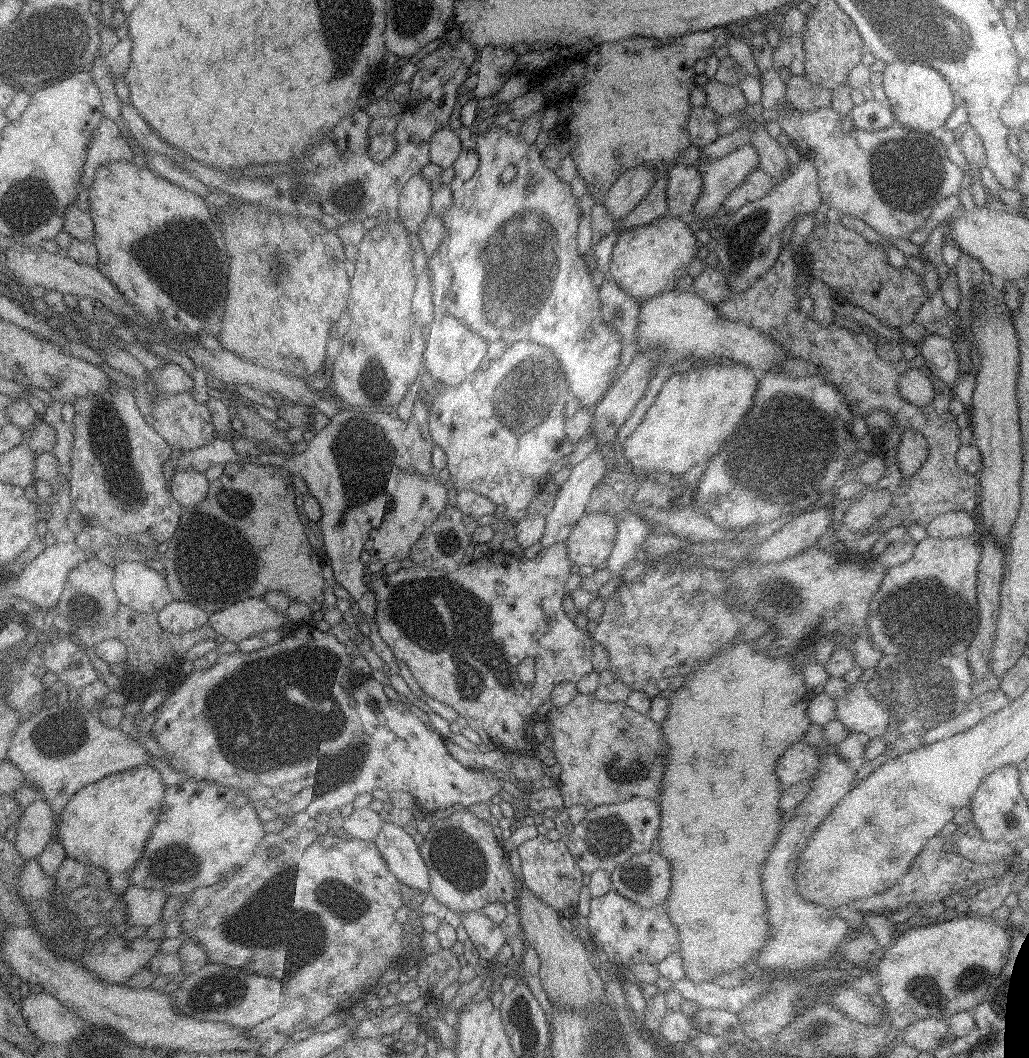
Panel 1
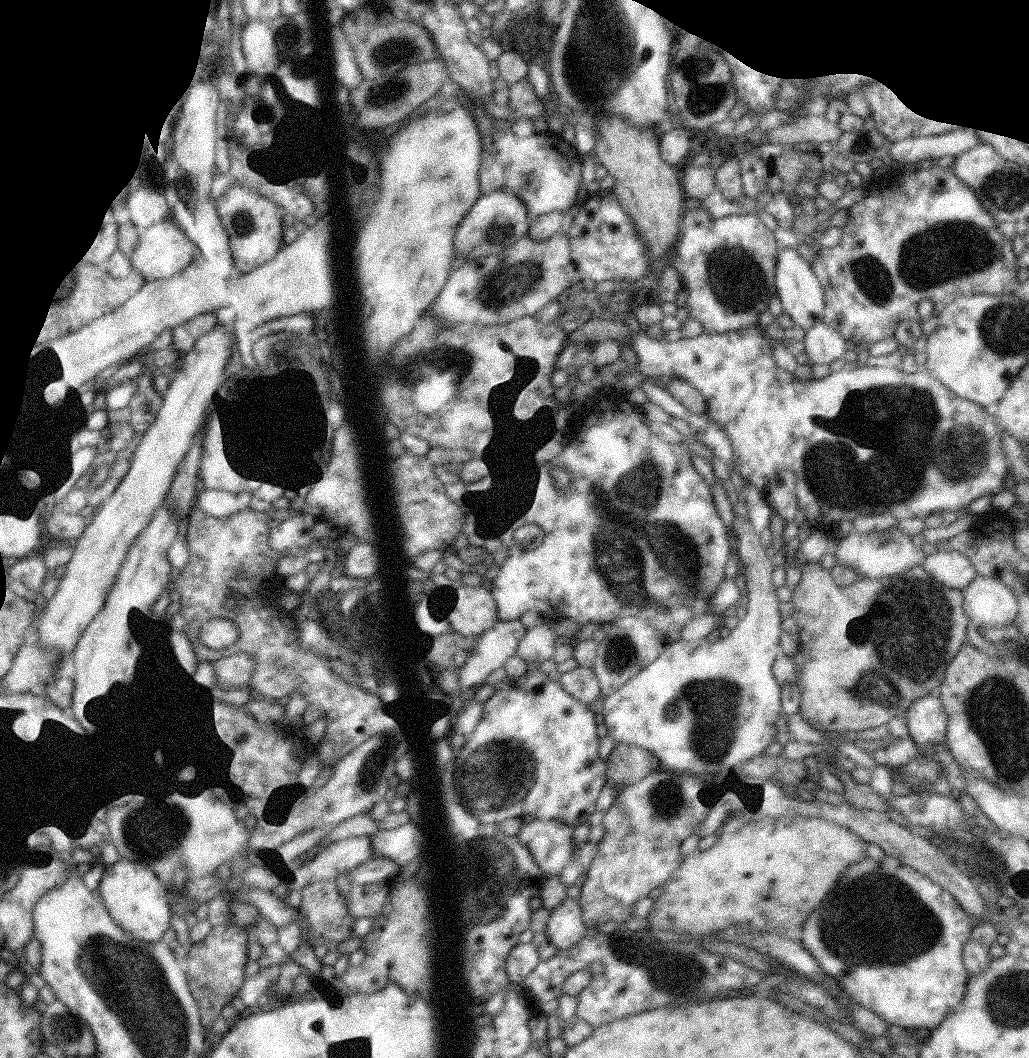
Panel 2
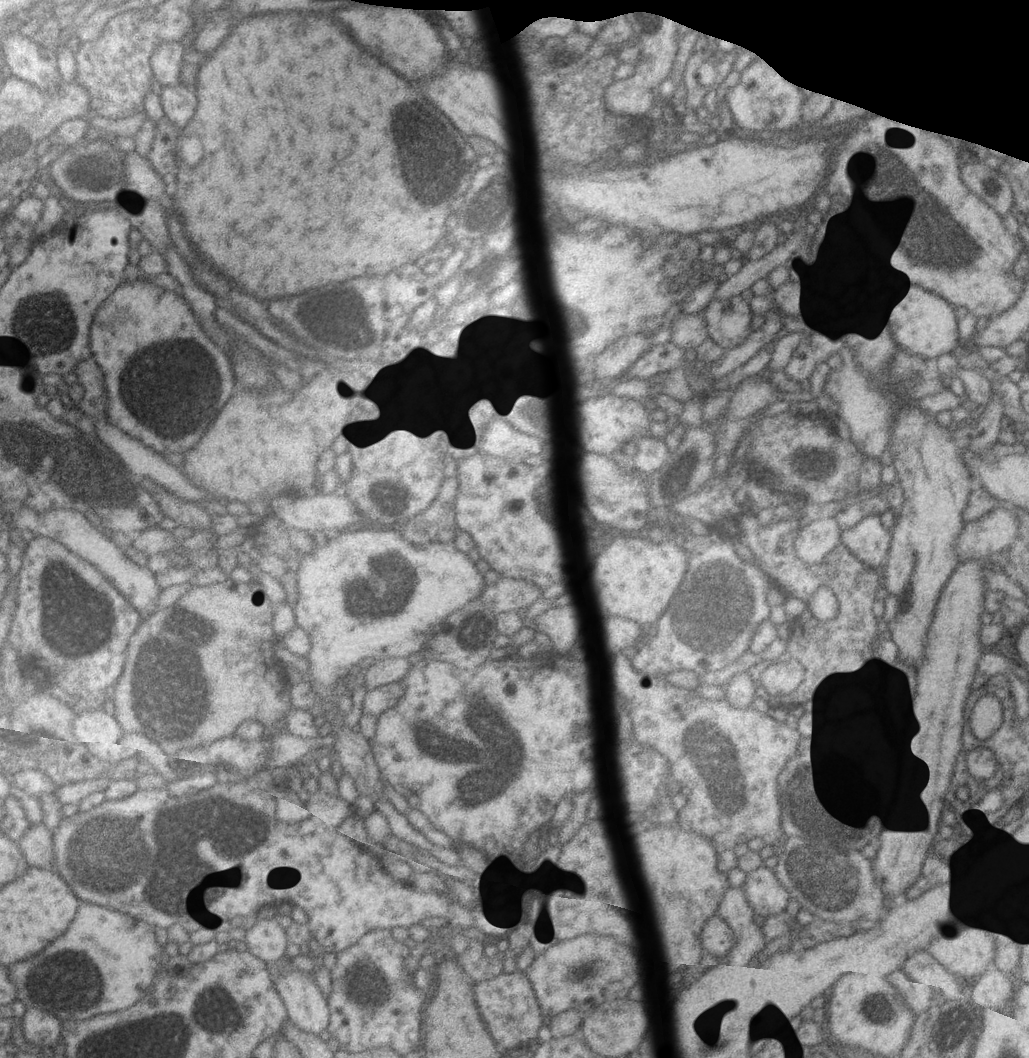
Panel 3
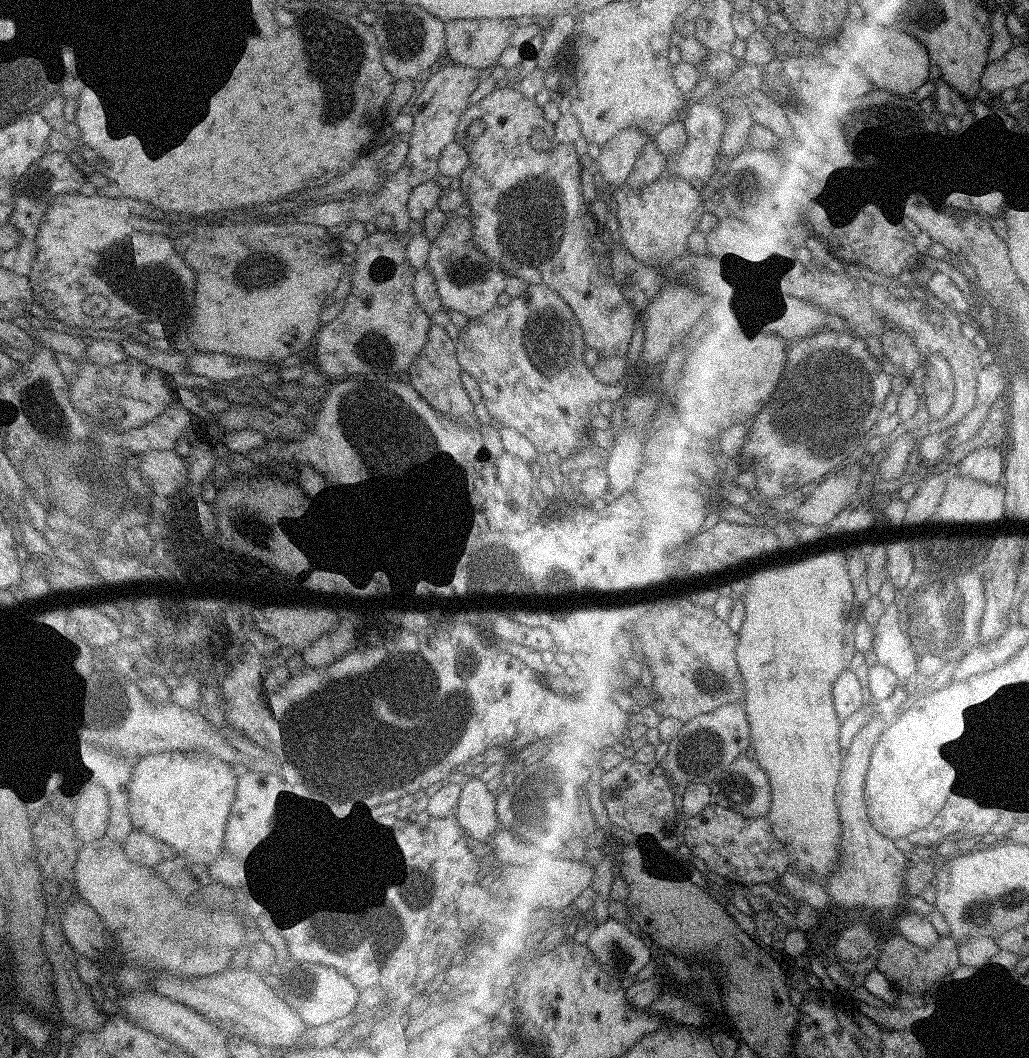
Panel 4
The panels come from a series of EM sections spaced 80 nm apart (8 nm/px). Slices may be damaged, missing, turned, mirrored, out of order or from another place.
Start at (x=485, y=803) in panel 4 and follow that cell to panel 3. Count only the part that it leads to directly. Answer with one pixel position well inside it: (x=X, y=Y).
(x=306, y=1010)

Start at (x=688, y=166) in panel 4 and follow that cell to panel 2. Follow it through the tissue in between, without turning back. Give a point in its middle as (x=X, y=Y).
(x=337, y=857)

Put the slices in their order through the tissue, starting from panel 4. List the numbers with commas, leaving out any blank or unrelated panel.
4, 1, 2, 3

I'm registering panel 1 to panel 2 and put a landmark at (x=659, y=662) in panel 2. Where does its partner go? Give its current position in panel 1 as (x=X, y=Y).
(x=413, y=541)

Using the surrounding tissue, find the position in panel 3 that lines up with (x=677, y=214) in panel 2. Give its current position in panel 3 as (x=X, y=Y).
(x=428, y=1039)

